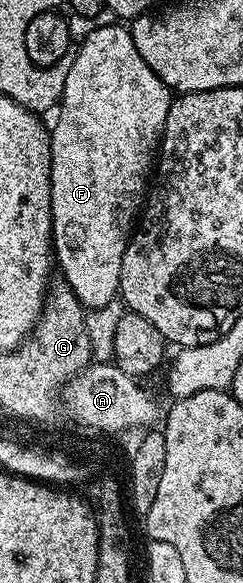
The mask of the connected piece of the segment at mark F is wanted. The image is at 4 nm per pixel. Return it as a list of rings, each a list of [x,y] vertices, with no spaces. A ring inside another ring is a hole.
[[[122,23],[114,24],[118,25],[95,24],[92,35],[81,38],[79,45],[82,46],[79,47],[78,54],[76,54],[76,49],[65,66],[64,91],[62,92],[61,102],[56,109],[58,118],[55,119],[54,125],[52,121],[52,128],[50,129],[50,194],[52,195],[52,219],[54,220],[54,251],[60,258],[61,276],[66,278],[66,282],[72,287],[76,299],[87,310],[104,307],[109,301],[115,300],[119,296],[120,267],[124,263],[126,242],[132,236],[136,218],[143,208],[144,198],[148,193],[146,176],[149,173],[151,176],[152,166],[156,161],[156,150],[159,148],[162,139],[162,128],[166,125],[172,100],[172,90],[158,78],[156,71],[152,71],[152,67],[148,67],[148,63],[144,63],[144,59],[138,57],[136,43],[130,41],[129,28]]]

